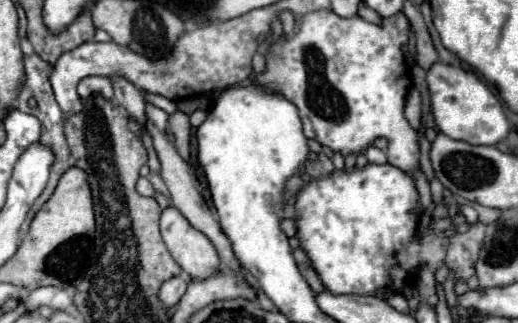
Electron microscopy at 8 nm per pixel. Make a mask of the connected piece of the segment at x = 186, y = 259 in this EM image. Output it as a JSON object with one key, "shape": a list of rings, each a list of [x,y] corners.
{"shape":[[[173,206],[161,214],[161,236],[171,256],[189,278],[207,280],[221,270],[221,262],[211,240],[195,230]]]}

